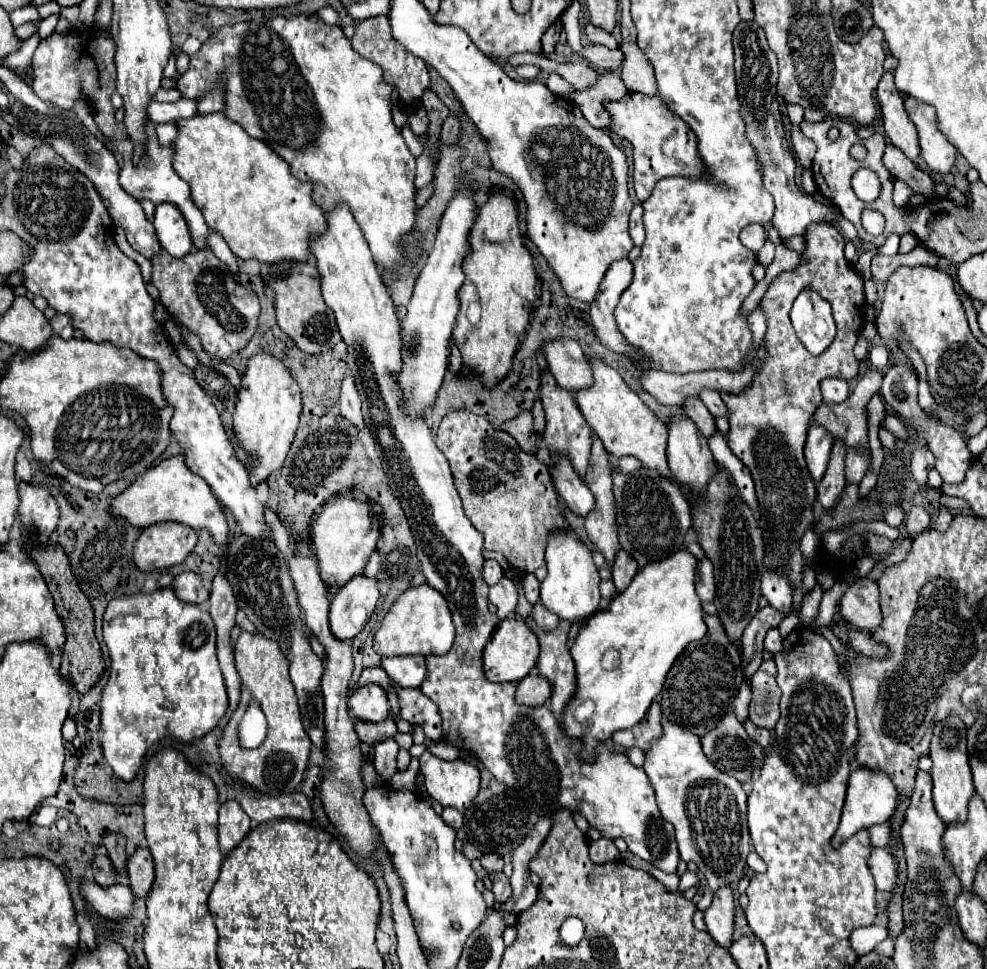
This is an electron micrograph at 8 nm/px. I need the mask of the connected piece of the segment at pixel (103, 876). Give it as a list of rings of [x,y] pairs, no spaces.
[[[96,856],[92,860],[92,872],[100,886],[114,886],[116,884],[116,868],[112,866],[108,856]]]

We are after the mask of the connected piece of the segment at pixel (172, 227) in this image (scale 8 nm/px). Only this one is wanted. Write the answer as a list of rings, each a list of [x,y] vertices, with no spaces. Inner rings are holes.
[[[170,202],[158,204],[152,224],[156,228],[156,236],[162,248],[168,254],[172,254],[174,258],[182,258],[184,254],[192,252],[194,244],[190,238],[190,230],[176,204],[170,204]]]

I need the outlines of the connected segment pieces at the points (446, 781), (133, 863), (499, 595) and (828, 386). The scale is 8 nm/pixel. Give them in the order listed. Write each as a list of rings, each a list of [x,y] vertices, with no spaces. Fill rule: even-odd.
[[[428,750],[420,756],[420,770],[426,780],[426,792],[444,808],[452,806],[464,812],[480,790],[480,772],[466,760],[440,760]]]
[[[136,848],[136,852],[128,858],[128,878],[132,892],[142,898],[148,894],[152,882],[154,882],[154,862],[148,848]]]
[[[502,578],[498,584],[490,586],[490,602],[498,608],[498,618],[508,618],[514,614],[518,602],[518,588],[516,582],[510,578]]]
[[[826,378],[822,380],[822,396],[826,404],[838,404],[844,402],[844,398],[850,395],[849,386],[840,378]]]

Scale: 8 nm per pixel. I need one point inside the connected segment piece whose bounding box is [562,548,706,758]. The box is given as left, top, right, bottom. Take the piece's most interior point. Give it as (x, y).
(659, 614)

